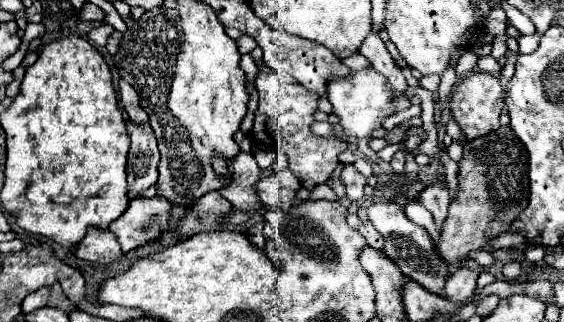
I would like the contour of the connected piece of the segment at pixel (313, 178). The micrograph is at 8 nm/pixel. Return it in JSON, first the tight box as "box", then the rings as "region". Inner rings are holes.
{"box":[251,64,346,190],"region":[[[266,64],[258,70],[254,84],[259,95],[259,102],[256,112],[254,112],[256,118],[254,118],[254,128],[251,131],[253,139],[262,144],[276,144],[278,148],[282,148],[288,158],[290,172],[300,180],[300,184],[304,188],[312,190],[314,186],[328,182],[328,176],[340,164],[338,154],[346,150],[346,142],[318,138],[310,132],[318,96],[308,92],[290,74],[276,72],[276,70],[268,68]]]}

